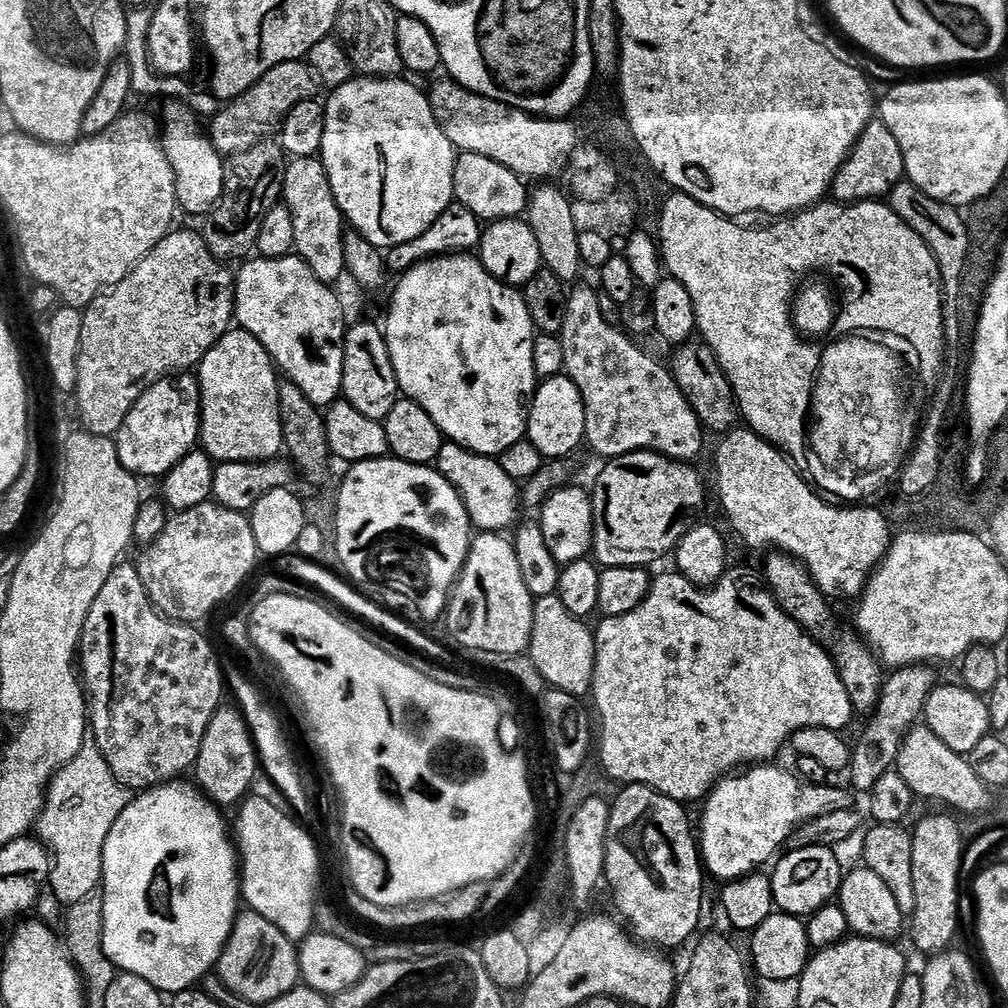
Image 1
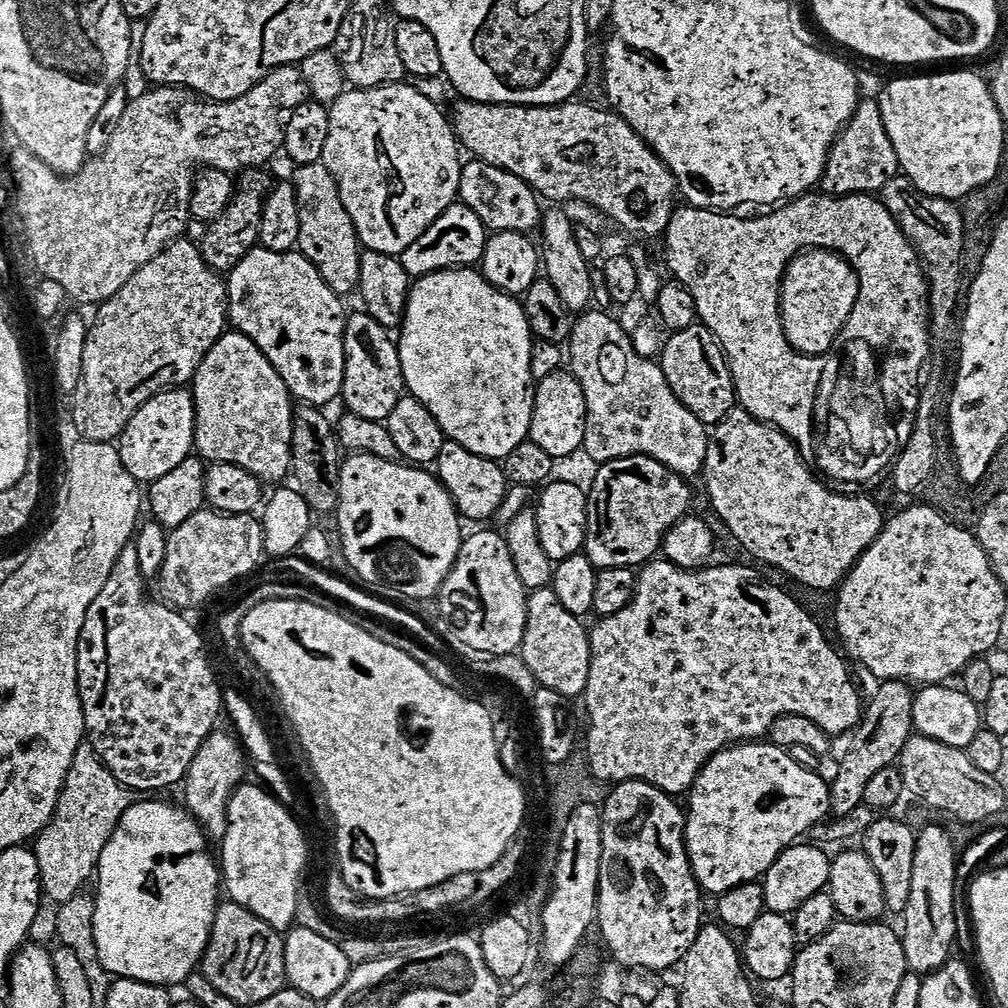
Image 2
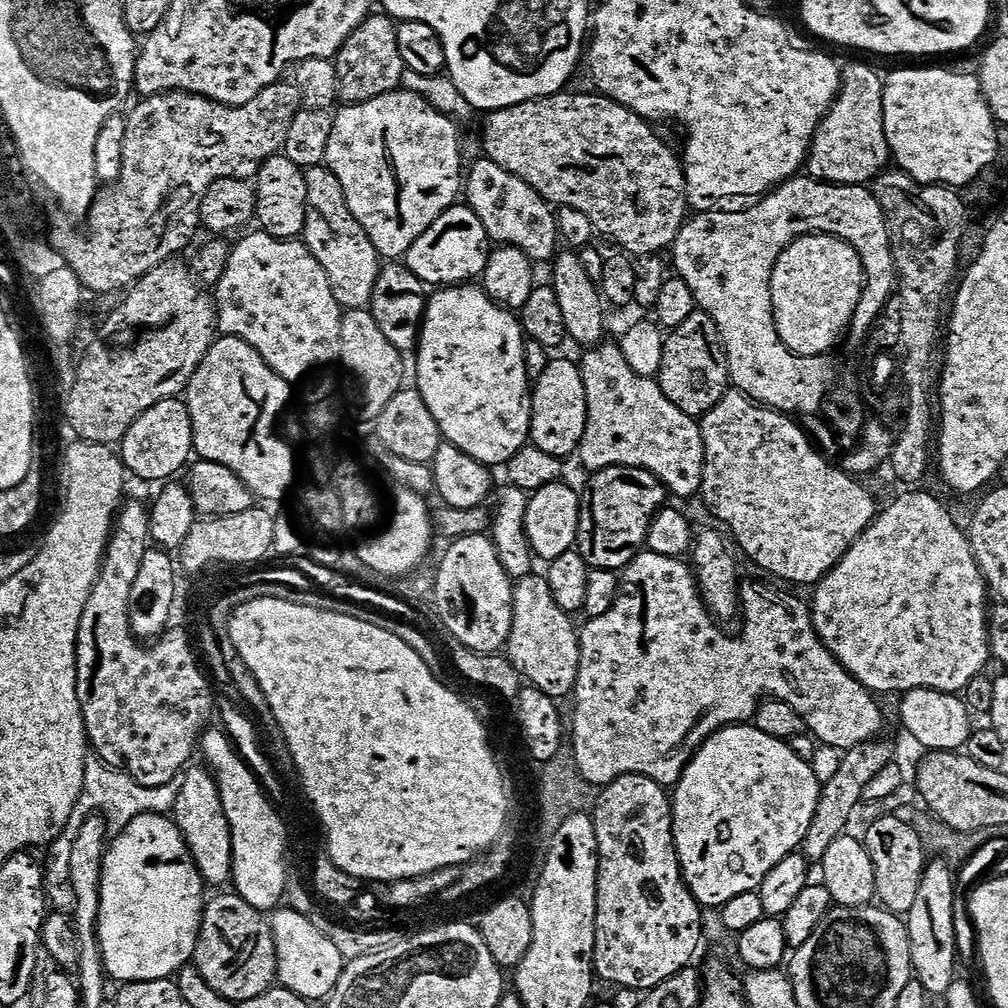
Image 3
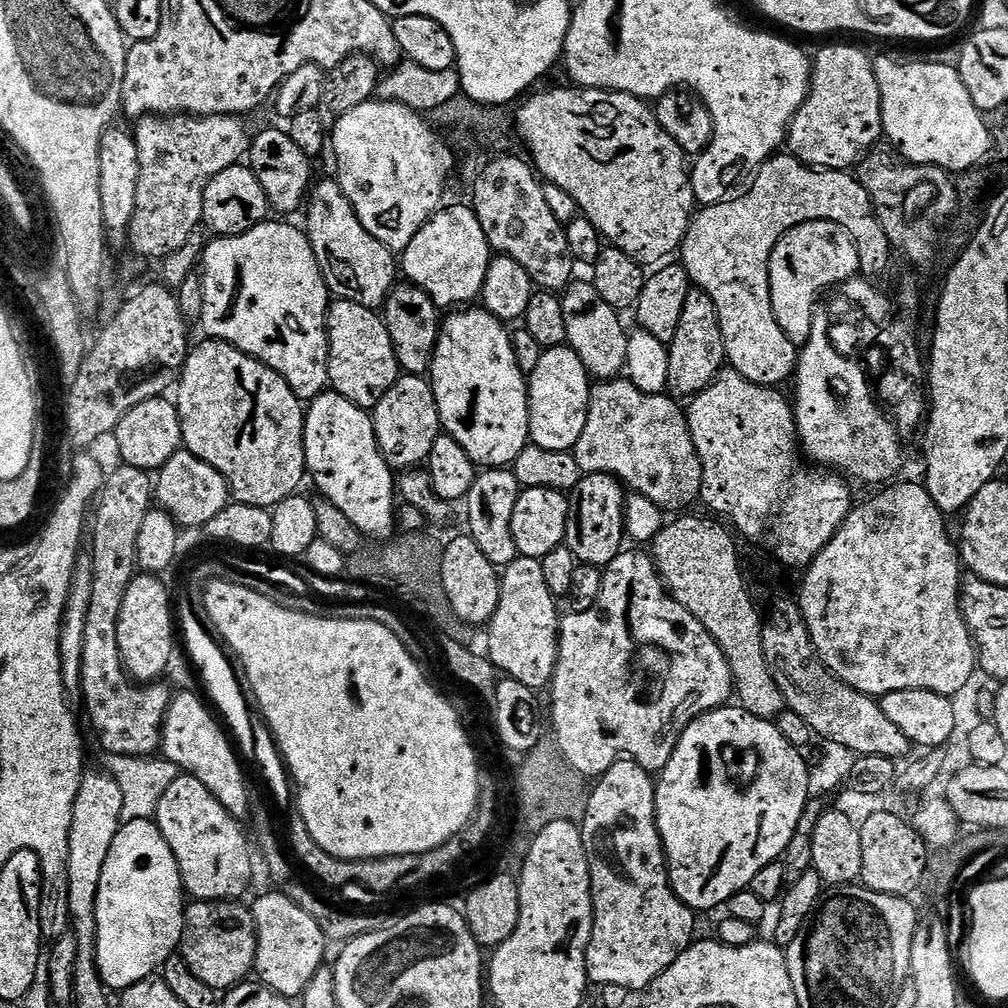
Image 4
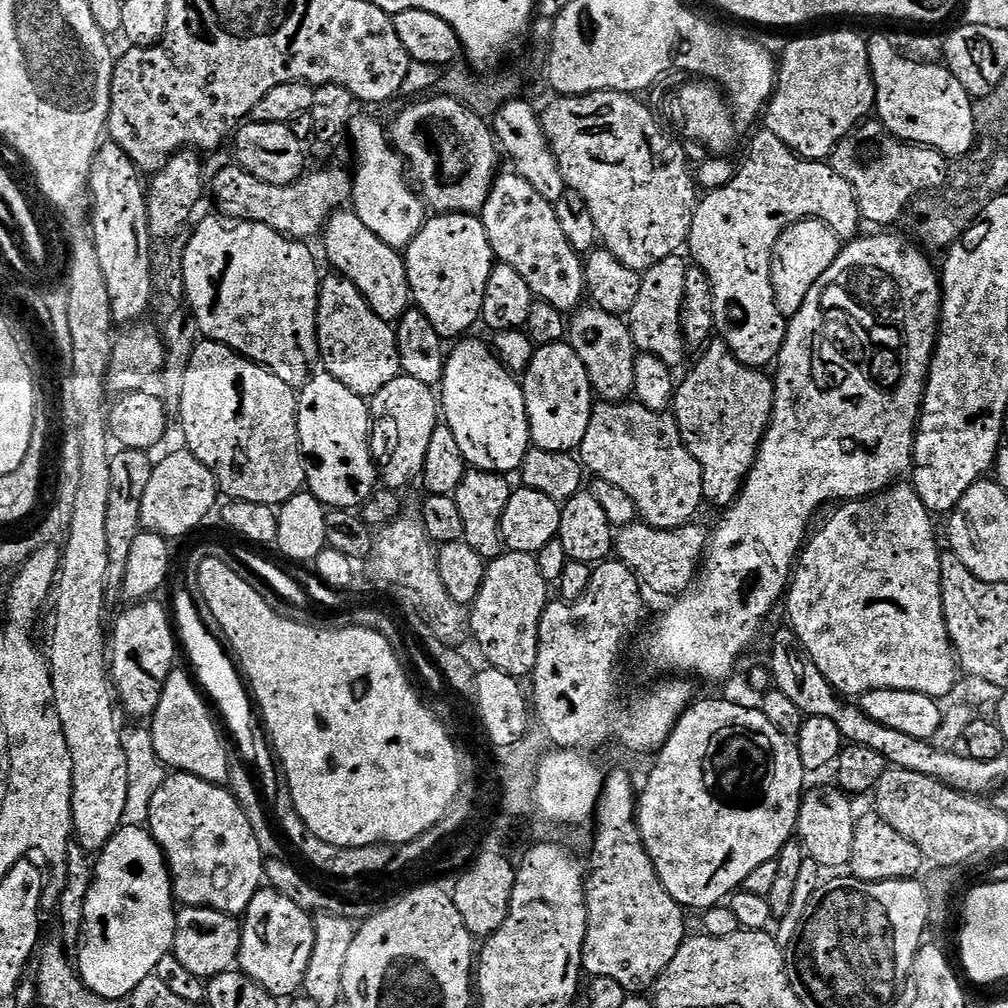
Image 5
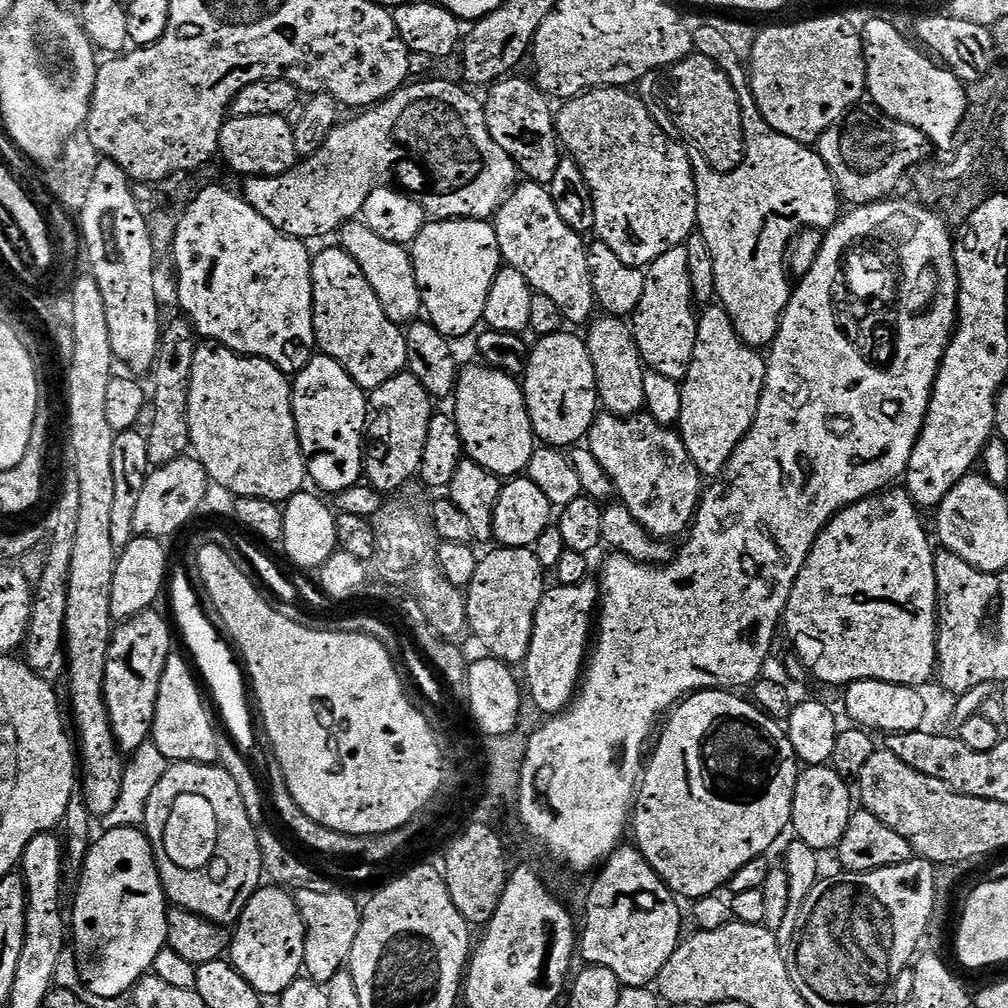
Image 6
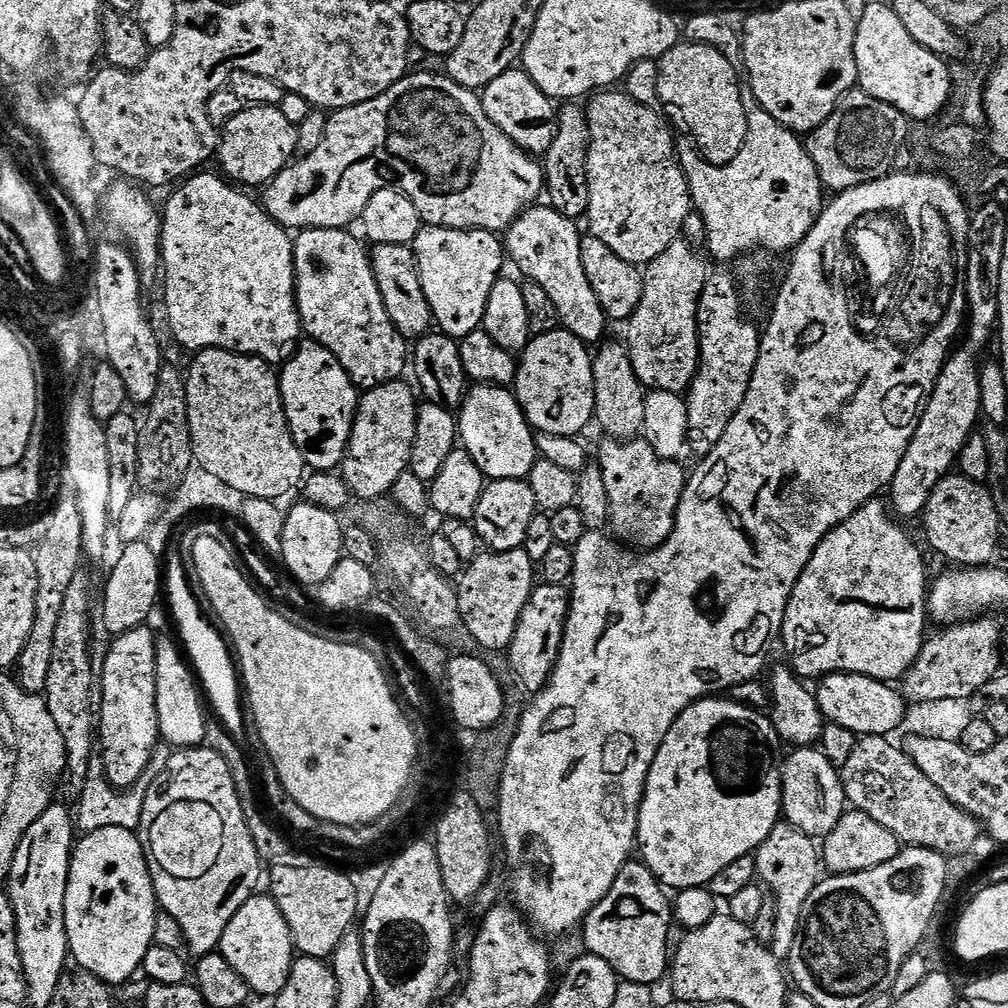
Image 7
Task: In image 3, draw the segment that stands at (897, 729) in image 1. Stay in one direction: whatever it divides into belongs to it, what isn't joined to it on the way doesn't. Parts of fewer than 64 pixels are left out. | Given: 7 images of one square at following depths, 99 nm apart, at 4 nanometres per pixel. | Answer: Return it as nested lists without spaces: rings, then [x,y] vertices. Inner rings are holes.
[[[880,740],[868,741],[866,743],[859,744],[856,747],[847,749],[841,756],[842,760],[839,762],[836,770],[832,776],[823,783],[820,792],[820,798],[818,802],[818,808],[815,810],[815,816],[811,820],[811,826],[808,827],[808,832],[805,836],[805,841],[802,845],[803,855],[812,862],[823,861],[826,854],[826,850],[829,848],[829,844],[837,839],[847,828],[846,824],[849,825],[851,812],[854,808],[863,801],[864,790],[866,783],[870,782],[871,778],[874,778],[875,774],[878,774],[878,770],[882,769],[890,763],[893,763],[894,757],[893,750],[886,748]]]

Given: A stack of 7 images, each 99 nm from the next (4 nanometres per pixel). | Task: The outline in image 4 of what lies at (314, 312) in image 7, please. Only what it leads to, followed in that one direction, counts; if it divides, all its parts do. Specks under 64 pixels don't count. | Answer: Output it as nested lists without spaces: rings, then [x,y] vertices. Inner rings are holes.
[[[333,299],[328,306],[328,378],[331,391],[342,394],[359,408],[371,410],[401,375],[383,315],[366,306],[358,306],[358,302]]]

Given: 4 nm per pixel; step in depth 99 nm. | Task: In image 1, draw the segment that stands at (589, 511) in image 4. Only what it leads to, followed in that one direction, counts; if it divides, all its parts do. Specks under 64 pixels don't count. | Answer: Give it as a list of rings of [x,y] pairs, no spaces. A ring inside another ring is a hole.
[[[651,450],[631,452],[609,459],[605,464],[608,465],[601,470],[596,485],[590,488],[594,514],[591,555],[595,563],[601,569],[614,566],[642,568],[652,566],[655,560],[662,559],[667,552],[668,555],[675,553],[680,539],[701,519],[700,511],[704,508],[706,491],[695,467]]]

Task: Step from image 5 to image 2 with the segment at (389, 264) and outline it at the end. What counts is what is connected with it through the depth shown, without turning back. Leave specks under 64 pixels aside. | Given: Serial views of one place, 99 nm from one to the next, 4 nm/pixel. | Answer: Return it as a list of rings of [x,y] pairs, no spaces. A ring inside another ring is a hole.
[[[323,162],[302,165],[295,169],[296,201],[298,202],[298,226],[300,227],[299,251],[322,274],[326,286],[341,298],[355,293],[360,286],[360,254],[362,245],[346,206],[342,206],[342,194],[338,182]]]

